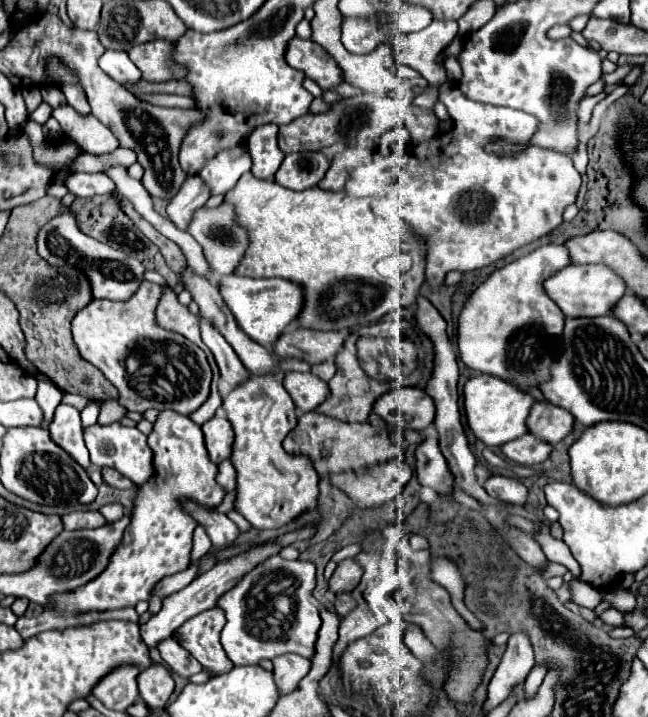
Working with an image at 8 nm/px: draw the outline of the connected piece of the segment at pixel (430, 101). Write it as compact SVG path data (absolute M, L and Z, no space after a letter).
M429 85L427 91L415 98L414 106L433 111L434 105L438 100L438 94L439 86Z

